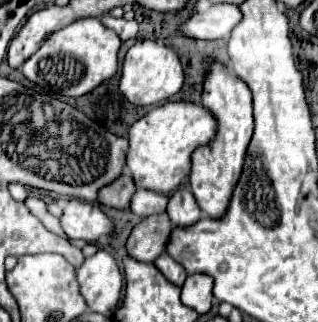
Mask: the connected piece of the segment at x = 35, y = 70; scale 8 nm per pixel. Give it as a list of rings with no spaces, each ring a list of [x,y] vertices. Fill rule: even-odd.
[[[100,18],[78,19],[72,25],[52,33],[42,43],[42,47],[22,65],[22,73],[40,87],[58,89],[56,93],[68,97],[80,97],[90,93],[118,71],[118,49],[120,37],[112,29],[104,27]]]

